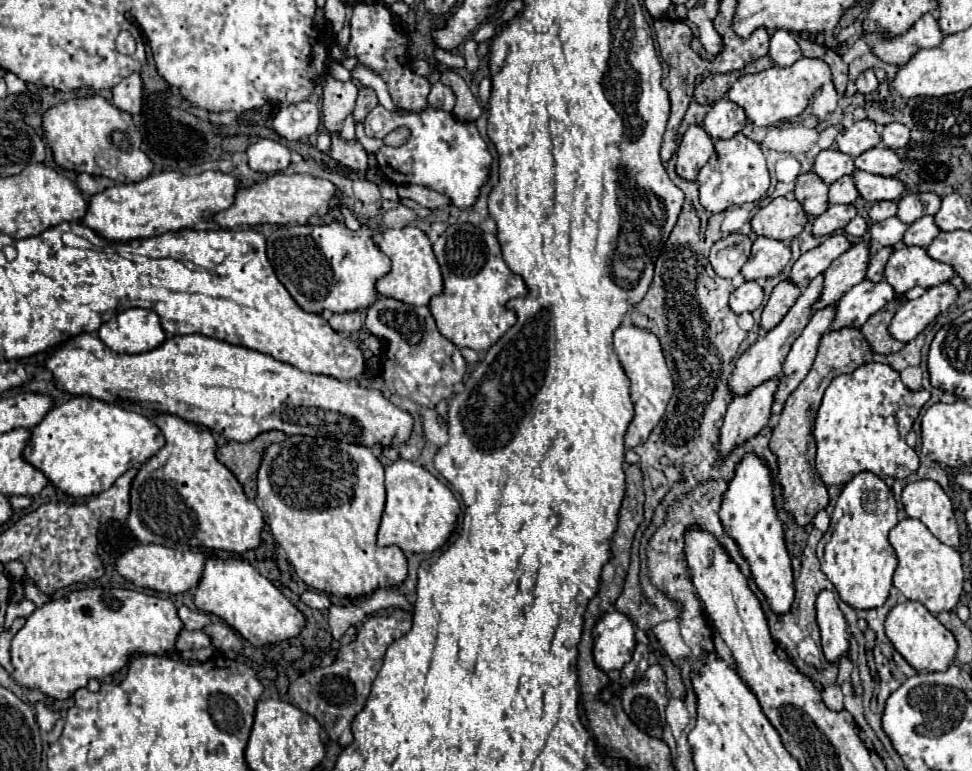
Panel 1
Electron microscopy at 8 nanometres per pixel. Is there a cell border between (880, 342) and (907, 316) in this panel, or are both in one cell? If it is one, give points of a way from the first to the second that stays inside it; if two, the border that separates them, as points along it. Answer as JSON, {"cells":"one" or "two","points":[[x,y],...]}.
{"cells":"two","points":[[905,343],[893,338],[893,335],[889,332],[889,324],[897,310],[900,310],[900,307],[908,301]]}

